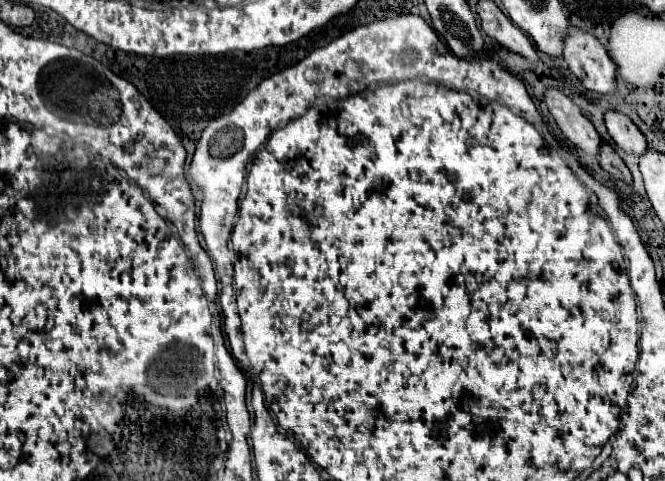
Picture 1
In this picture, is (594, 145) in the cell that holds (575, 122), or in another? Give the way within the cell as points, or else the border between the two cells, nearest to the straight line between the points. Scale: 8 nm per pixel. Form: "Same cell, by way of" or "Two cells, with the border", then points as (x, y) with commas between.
Same cell, by way of (589, 143)

